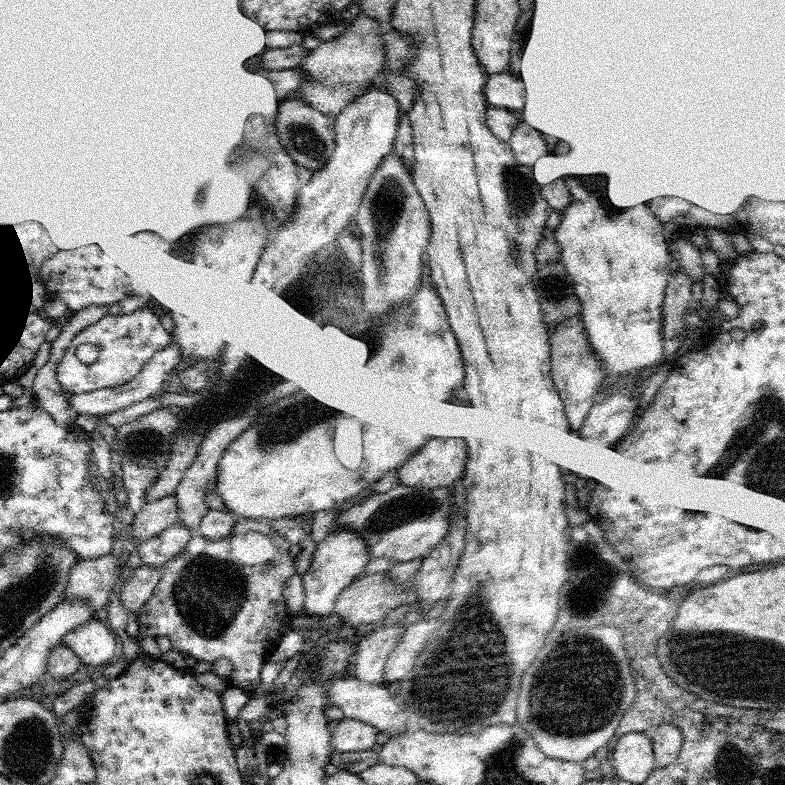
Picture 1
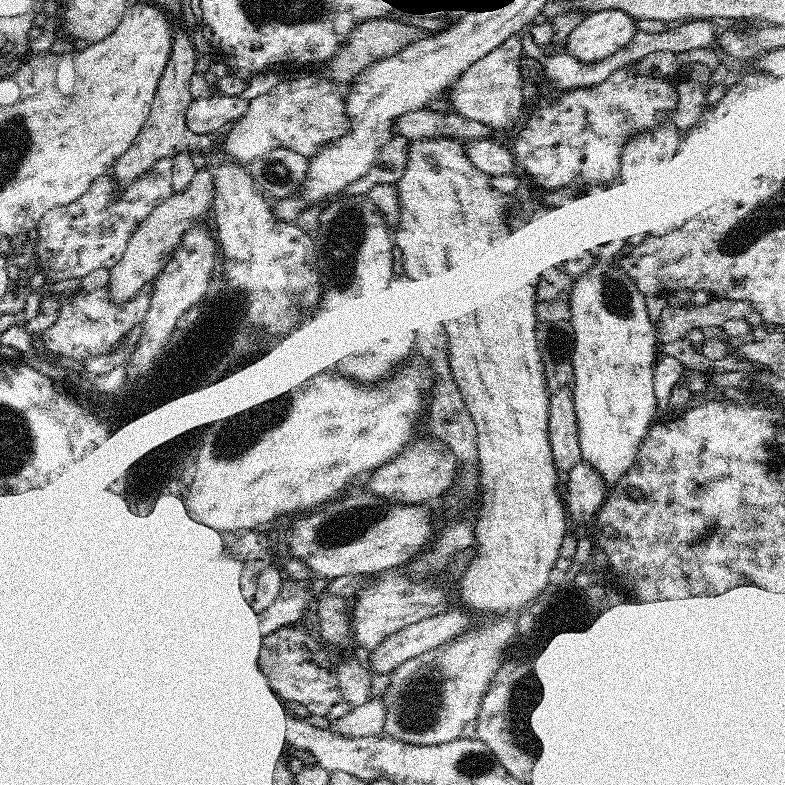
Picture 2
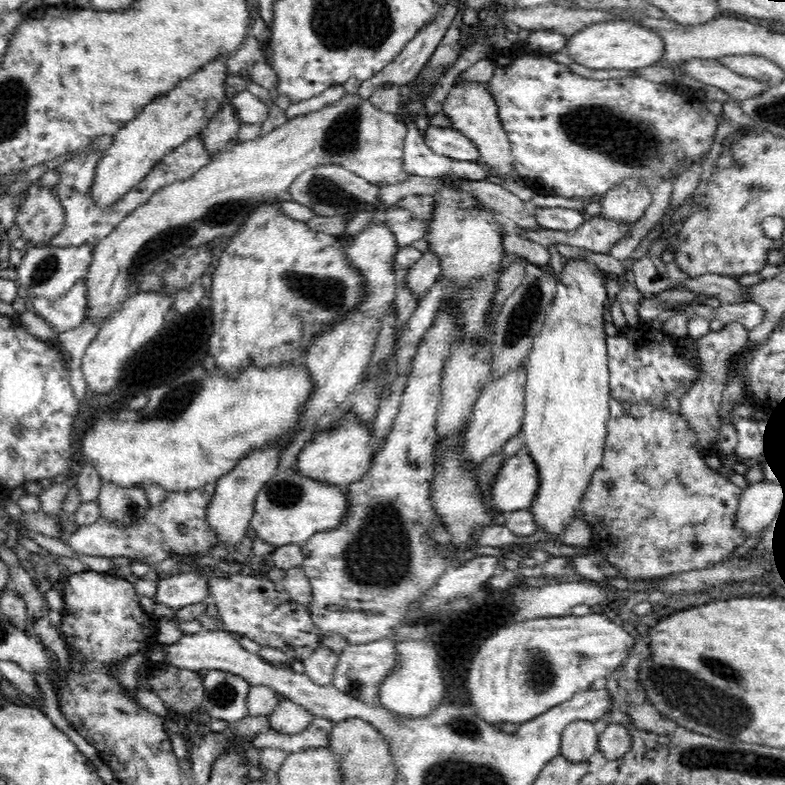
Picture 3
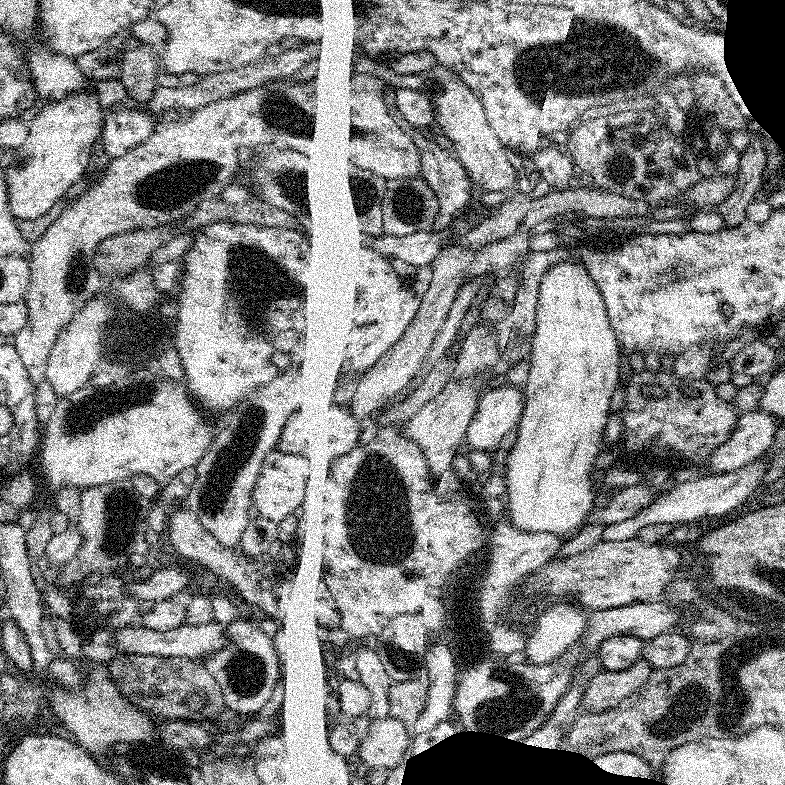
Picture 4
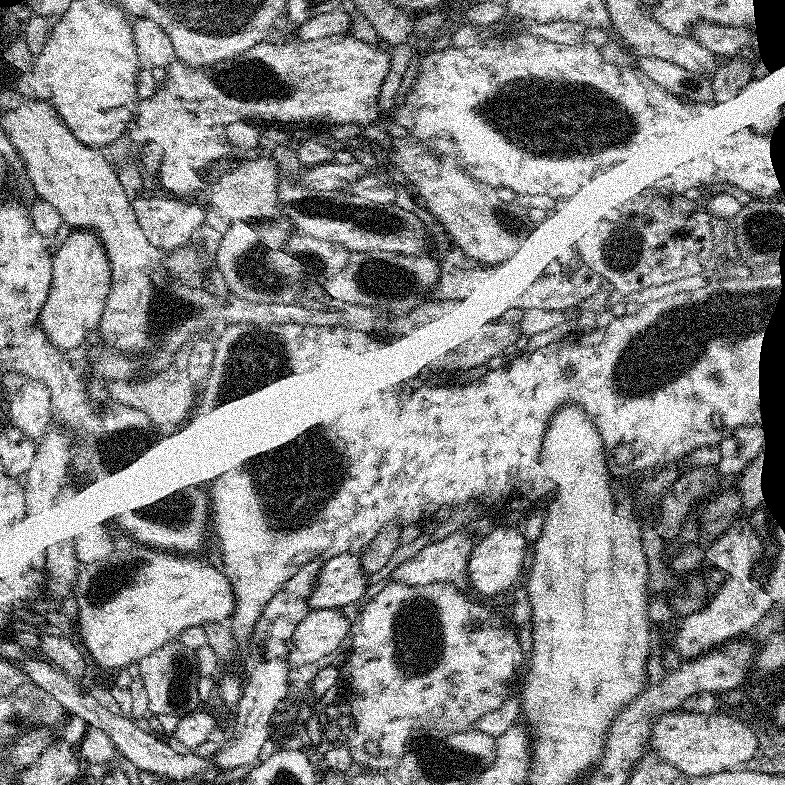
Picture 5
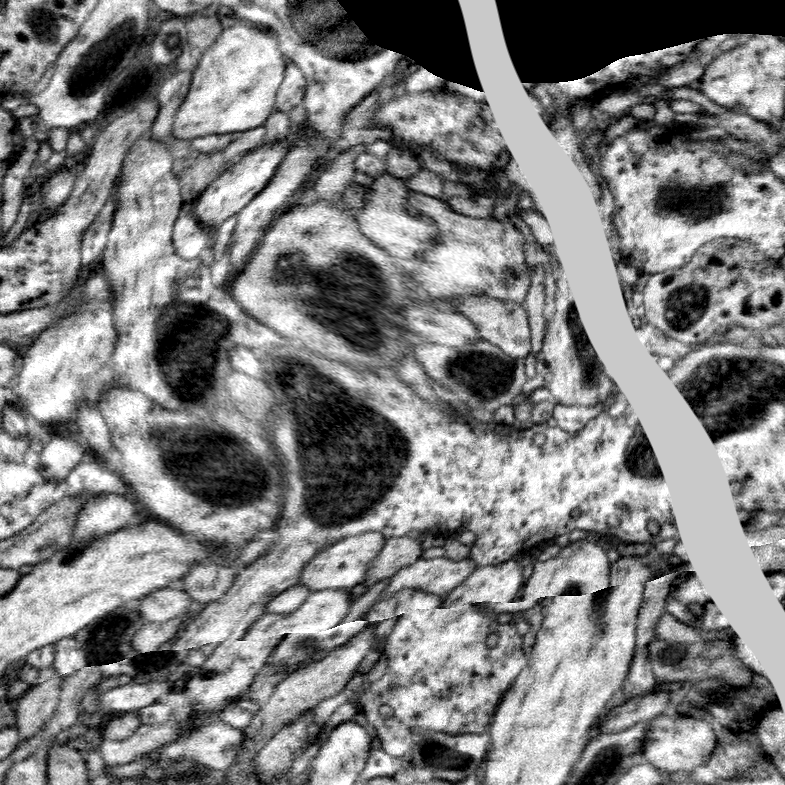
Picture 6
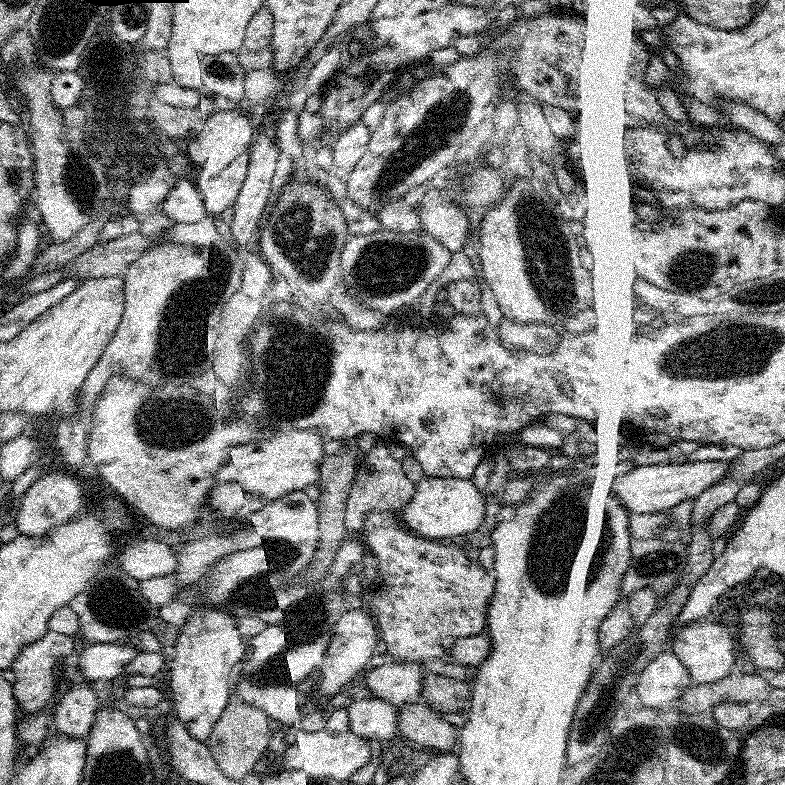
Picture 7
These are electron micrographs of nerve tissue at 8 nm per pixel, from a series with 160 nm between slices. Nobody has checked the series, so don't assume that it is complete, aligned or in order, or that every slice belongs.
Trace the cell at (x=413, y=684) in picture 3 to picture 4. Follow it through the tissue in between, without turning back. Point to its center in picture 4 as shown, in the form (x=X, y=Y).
(x=440, y=663)

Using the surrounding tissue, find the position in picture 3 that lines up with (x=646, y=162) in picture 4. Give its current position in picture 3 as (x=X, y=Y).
(x=665, y=252)

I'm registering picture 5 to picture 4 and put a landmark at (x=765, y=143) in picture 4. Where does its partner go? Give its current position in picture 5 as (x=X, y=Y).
(x=763, y=216)

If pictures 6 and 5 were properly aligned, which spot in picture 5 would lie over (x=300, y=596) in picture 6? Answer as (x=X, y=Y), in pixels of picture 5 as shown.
(x=283, y=625)

